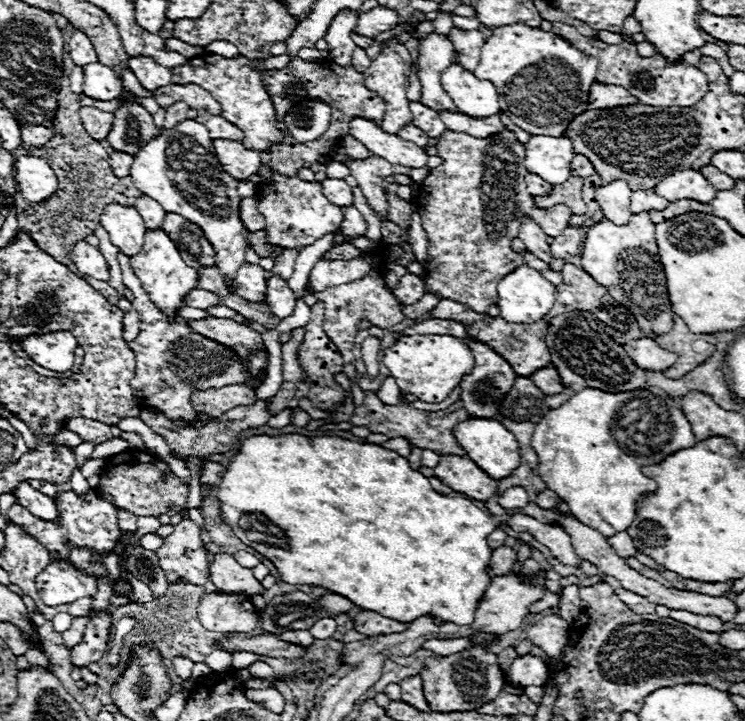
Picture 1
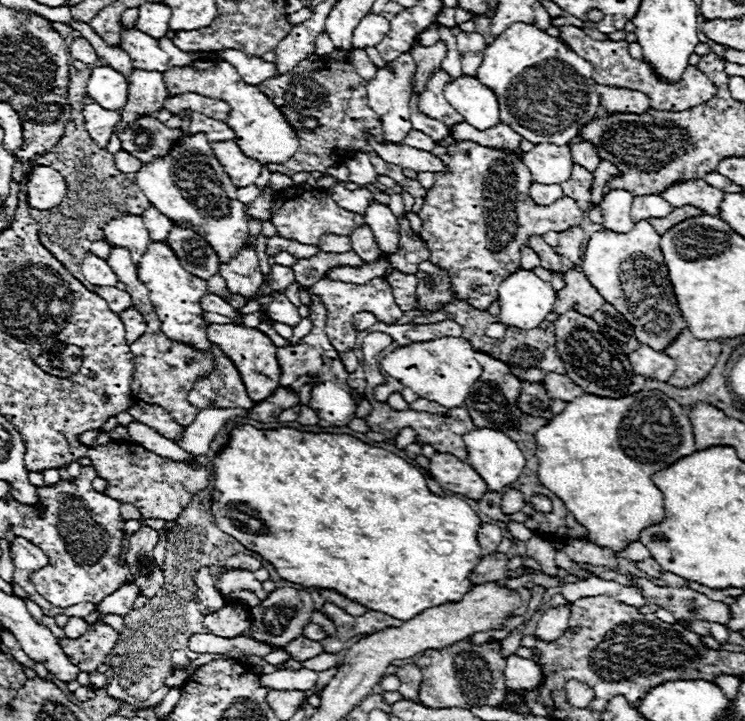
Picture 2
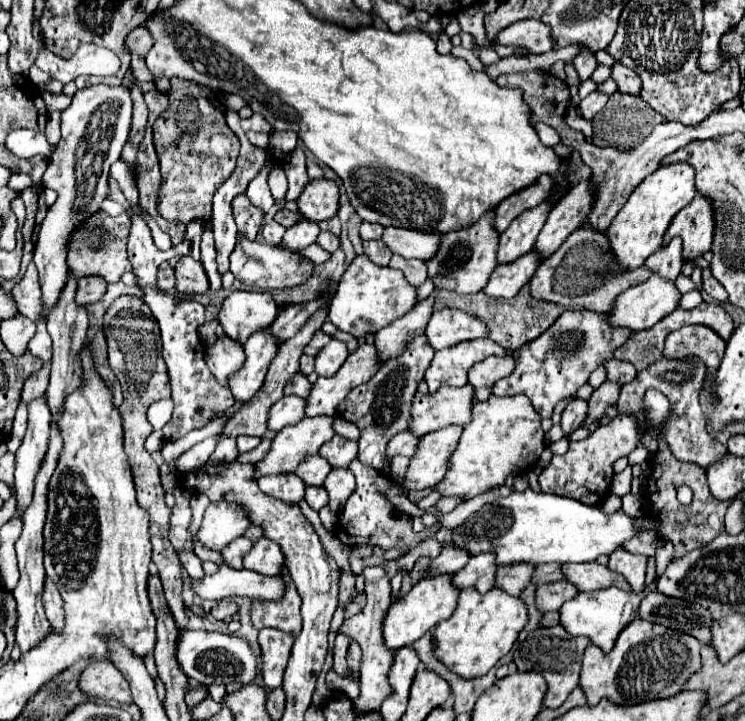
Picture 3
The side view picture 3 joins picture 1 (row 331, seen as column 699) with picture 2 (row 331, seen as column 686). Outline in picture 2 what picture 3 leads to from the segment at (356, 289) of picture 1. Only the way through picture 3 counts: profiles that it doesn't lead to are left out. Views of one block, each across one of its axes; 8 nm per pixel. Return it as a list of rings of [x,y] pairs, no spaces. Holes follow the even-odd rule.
[[[374,278],[366,284],[350,284],[346,282],[334,282],[334,280],[318,280],[314,286],[304,288],[308,294],[312,296],[320,296],[320,300],[326,306],[326,334],[332,342],[332,346],[338,350],[342,364],[346,366],[348,372],[354,372],[360,362],[356,358],[356,354],[350,354],[350,350],[356,348],[356,330],[354,330],[354,314],[356,312],[372,312],[378,322],[386,322],[386,324],[394,324],[398,322],[404,312],[396,306],[394,302],[394,294],[390,290],[390,284],[384,278]]]

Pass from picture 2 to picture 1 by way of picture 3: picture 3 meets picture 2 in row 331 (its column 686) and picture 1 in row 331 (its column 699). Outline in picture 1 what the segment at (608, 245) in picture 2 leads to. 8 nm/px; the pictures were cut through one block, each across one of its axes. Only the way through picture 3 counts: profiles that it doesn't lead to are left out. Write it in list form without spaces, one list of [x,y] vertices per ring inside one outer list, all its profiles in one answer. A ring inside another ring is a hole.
[[[648,212],[634,214],[626,226],[616,226],[602,218],[598,224],[588,228],[582,250],[582,270],[586,270],[596,282],[602,282],[608,294],[634,314],[646,338],[668,334],[676,316],[670,304],[654,230],[656,228]]]

